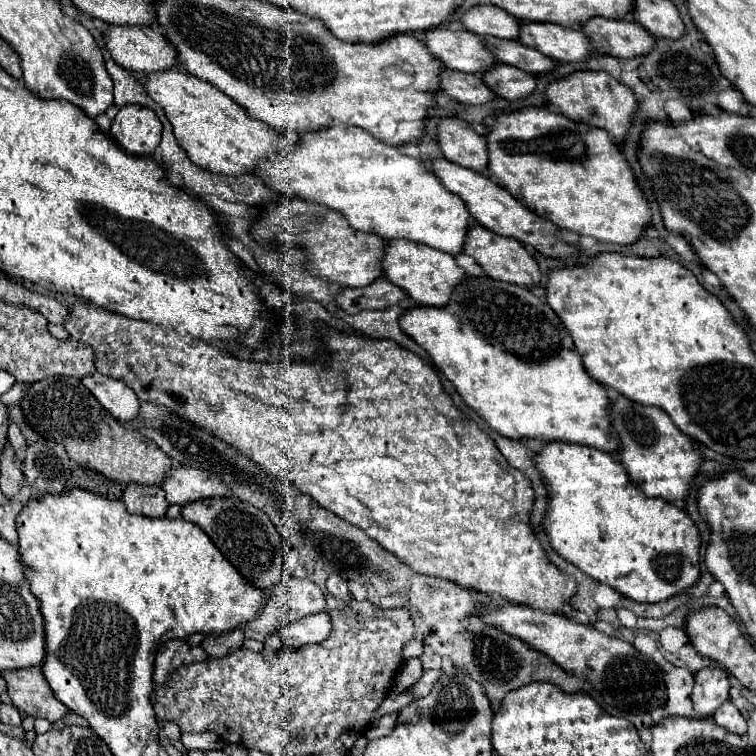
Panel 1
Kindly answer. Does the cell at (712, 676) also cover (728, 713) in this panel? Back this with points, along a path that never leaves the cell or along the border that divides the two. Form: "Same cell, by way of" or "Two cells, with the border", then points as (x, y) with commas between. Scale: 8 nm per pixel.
Two cells, with the border (712, 718), (713, 713), (721, 705), (723, 705), (725, 701), (729, 700)

